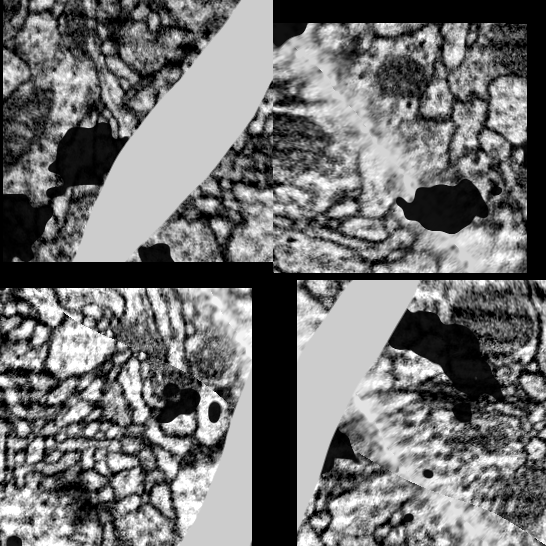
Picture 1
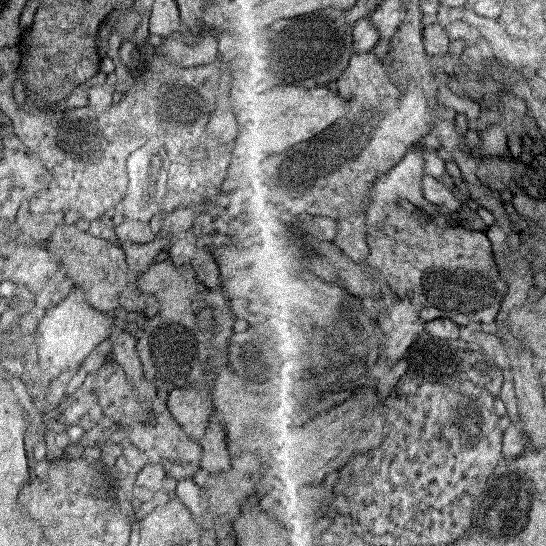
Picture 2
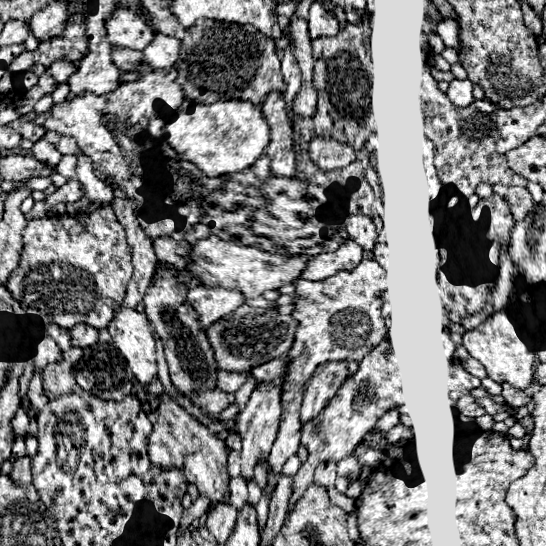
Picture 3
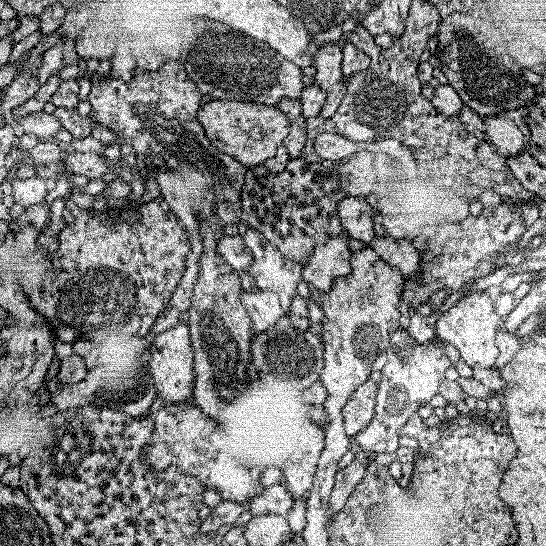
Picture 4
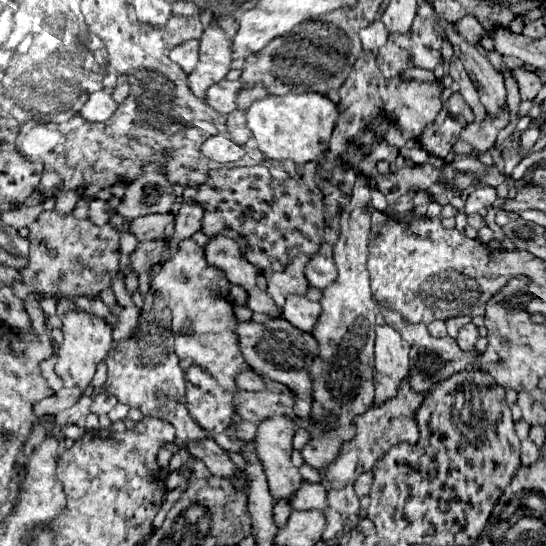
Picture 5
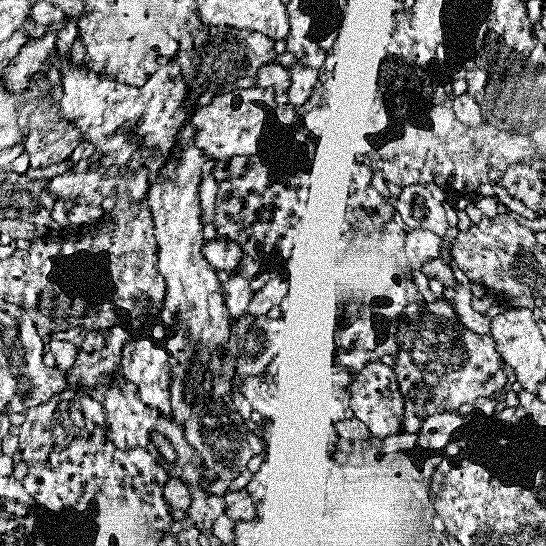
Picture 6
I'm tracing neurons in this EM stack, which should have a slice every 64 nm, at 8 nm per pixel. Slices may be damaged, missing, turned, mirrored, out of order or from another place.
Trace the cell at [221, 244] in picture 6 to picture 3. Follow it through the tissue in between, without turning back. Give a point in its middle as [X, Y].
[167, 251]

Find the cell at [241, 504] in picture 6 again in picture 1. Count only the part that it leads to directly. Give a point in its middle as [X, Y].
[319, 521]

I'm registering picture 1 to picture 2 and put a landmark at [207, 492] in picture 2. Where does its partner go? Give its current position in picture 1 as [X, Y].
[179, 497]

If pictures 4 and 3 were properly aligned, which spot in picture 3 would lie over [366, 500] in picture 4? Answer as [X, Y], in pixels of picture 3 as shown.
[303, 518]

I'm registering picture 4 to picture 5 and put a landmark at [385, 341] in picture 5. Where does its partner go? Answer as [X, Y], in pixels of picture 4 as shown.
[180, 345]

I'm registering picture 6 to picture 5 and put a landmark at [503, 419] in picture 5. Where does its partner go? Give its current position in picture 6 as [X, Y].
[26, 434]

